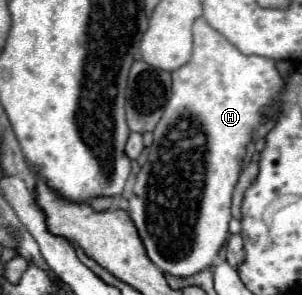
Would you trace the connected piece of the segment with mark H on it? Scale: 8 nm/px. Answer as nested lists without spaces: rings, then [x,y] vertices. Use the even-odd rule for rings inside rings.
[[[202,17],[194,21],[192,59],[178,71],[172,71],[172,97],[154,129],[154,143],[148,149],[148,161],[138,171],[128,199],[128,215],[138,229],[146,255],[158,269],[172,277],[186,279],[212,267],[220,247],[230,235],[228,223],[232,219],[232,191],[242,171],[246,145],[266,119],[260,111],[264,107],[274,109],[284,87],[286,83],[282,81],[274,59],[244,55]]]

